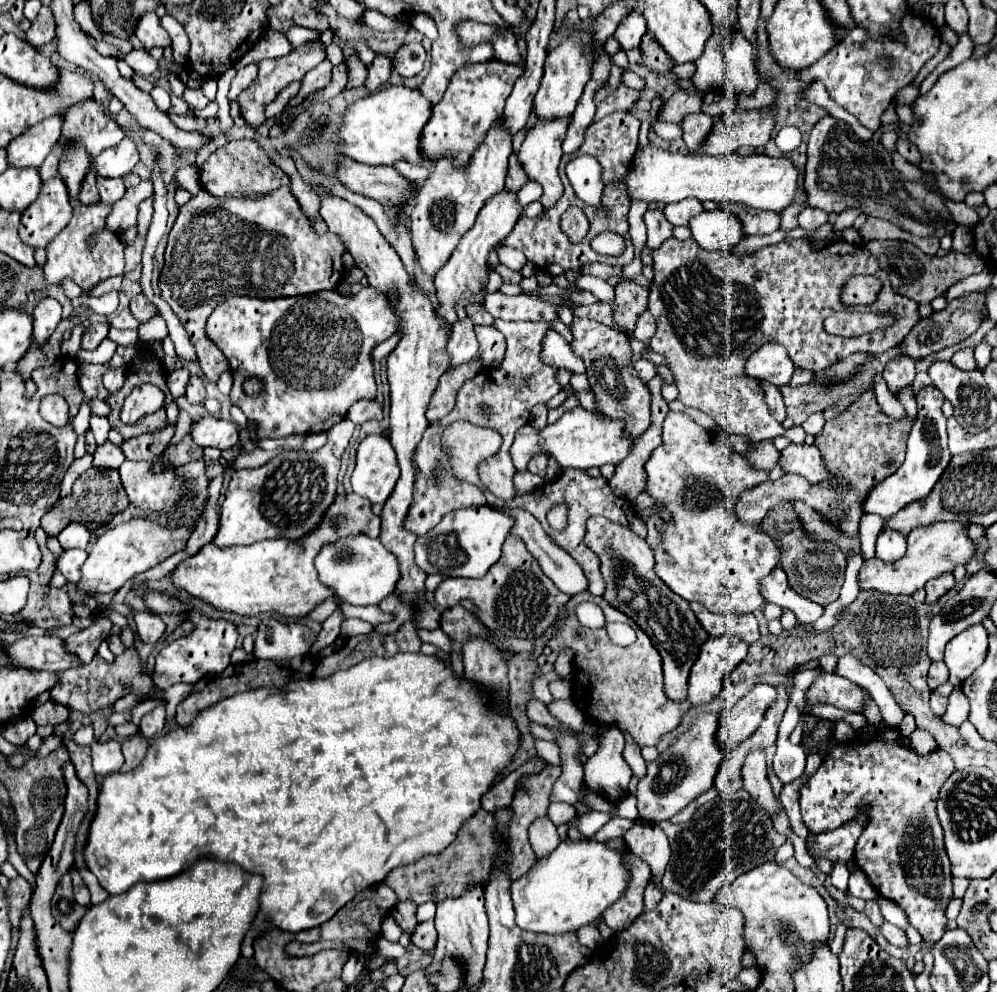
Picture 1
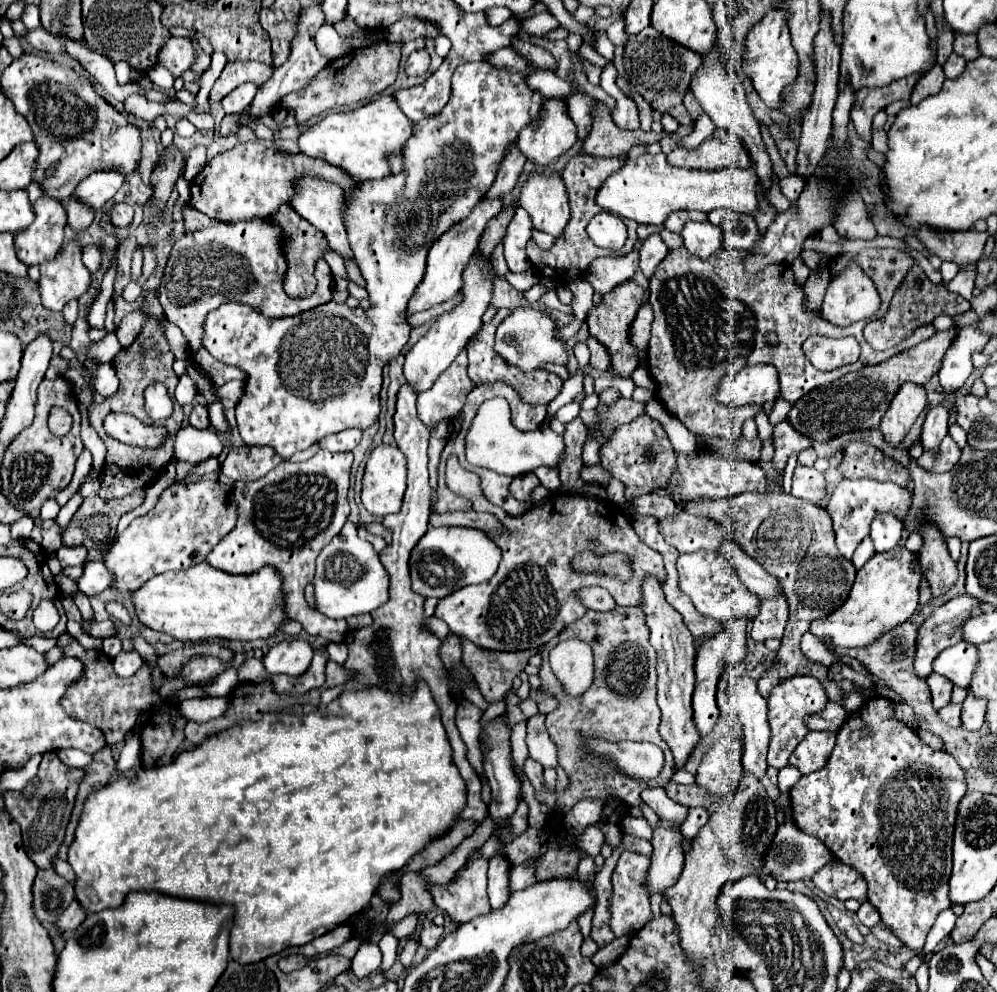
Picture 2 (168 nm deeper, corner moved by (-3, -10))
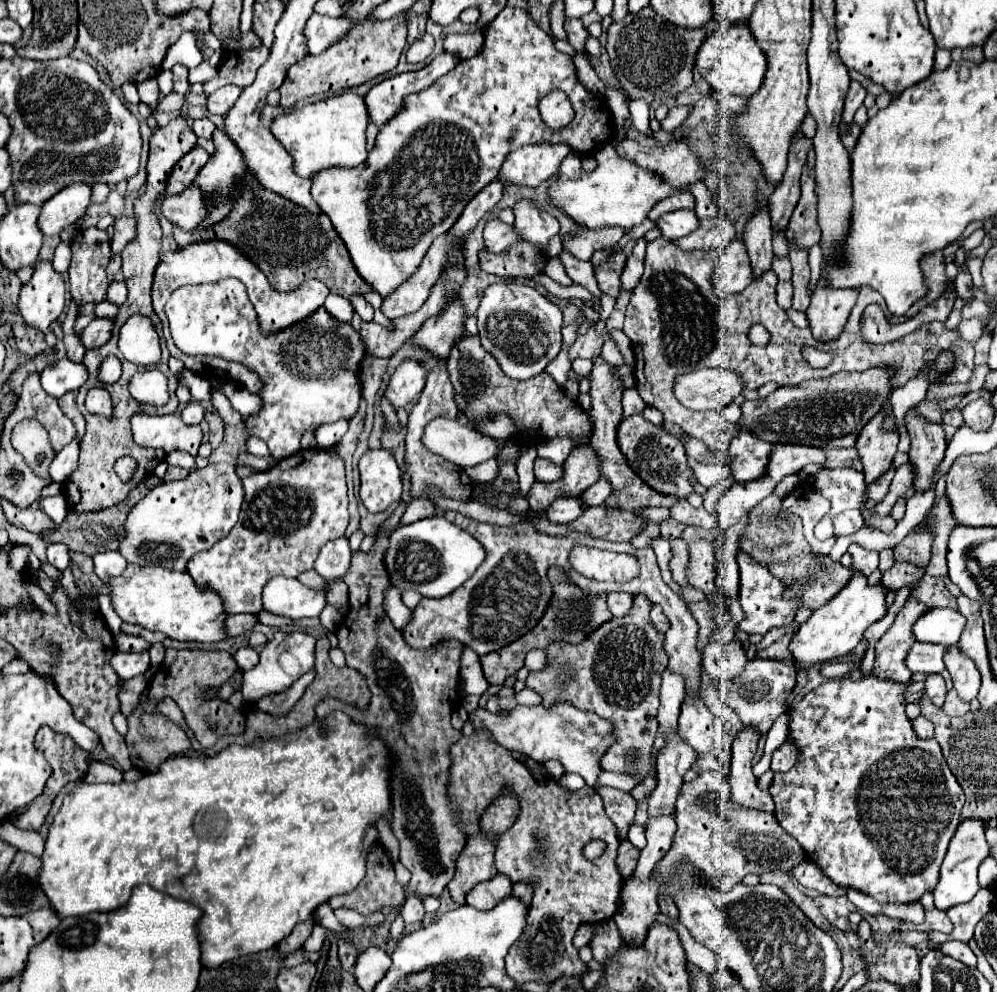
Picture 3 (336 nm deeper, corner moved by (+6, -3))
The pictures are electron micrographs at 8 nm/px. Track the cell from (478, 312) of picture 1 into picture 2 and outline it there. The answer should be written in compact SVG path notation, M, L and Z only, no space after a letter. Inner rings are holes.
M530 306L514 308L514 312L500 322L496 330L494 350L508 364L516 366L520 372L536 372L536 370L542 370L546 364L566 366L570 358L570 354L566 352L566 342L556 338L556 322L550 318L550 314L542 310L534 310Z

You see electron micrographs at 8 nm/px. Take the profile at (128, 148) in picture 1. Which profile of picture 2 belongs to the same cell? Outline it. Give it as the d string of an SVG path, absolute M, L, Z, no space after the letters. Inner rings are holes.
M94 172L78 184L74 198L82 204L88 204L92 210L100 212L104 204L120 190L124 180L126 178L120 176L120 172Z

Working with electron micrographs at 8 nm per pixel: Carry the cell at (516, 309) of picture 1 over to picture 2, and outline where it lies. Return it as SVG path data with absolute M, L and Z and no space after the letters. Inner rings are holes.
M466 348L456 356L456 360L450 364L450 368L436 380L436 384L418 396L418 418L428 426L428 430L434 430L438 422L450 420L454 422L460 418L462 408L466 404L466 396L472 392L474 384L468 380L466 374Z

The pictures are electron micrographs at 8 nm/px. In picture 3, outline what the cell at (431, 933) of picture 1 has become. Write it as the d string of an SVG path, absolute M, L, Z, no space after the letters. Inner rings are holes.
M409 893L409 895L407 895L405 905L401 907L401 917L405 919L405 923L407 923L407 925L413 925L413 927L421 925L421 923L423 923L423 917L425 917L423 901L421 901L417 895Z

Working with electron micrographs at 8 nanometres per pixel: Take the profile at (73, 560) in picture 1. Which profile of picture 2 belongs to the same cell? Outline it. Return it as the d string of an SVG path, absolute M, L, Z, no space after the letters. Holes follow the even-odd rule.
M88 562L84 568L82 578L78 580L78 588L86 594L86 596L94 596L106 588L112 586L112 578L114 574L106 568L104 562Z

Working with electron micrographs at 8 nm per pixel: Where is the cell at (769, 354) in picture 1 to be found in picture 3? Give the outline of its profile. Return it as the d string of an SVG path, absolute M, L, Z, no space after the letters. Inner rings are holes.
M719 367L699 369L695 373L681 375L675 381L675 395L685 407L695 411L721 411L743 391L741 375Z

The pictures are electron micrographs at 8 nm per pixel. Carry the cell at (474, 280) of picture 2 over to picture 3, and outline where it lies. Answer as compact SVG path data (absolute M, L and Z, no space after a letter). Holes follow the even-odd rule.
M405 359L389 379L385 397L393 403L395 409L413 403L425 385L427 369L417 359Z

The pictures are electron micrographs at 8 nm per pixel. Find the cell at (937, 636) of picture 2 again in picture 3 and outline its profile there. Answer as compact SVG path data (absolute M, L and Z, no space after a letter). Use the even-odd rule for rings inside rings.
M907 599L903 609L895 617L895 623L875 643L875 677L889 677L893 681L911 679L913 673L905 665L907 649L911 649L911 645L915 643L915 637L911 637L911 625L915 625L915 619L919 619L927 609L927 605L915 599Z

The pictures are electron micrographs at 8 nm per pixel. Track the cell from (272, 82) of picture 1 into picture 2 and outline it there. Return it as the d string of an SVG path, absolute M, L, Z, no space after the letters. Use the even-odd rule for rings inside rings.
M240 114L224 116L224 120L222 120L222 124L220 124L220 136L230 136L230 134L237 133L238 128L240 128L238 118L240 118Z

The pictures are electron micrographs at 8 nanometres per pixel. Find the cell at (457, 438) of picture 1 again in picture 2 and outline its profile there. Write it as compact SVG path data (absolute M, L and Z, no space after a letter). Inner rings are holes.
M454 456L446 464L446 482L450 490L470 498L476 512L488 512L496 516L496 520L500 520L506 528L506 532L502 532L500 536L496 532L486 532L490 540L502 550L498 572L488 582L460 588L452 592L452 596L438 600L434 612L434 616L444 620L456 636L468 638L478 648L514 652L544 646L568 624L576 622L588 612L588 608L576 596L576 592L586 586L606 588L618 606L638 606L642 602L642 582L648 576L654 576L660 584L664 584L666 580L662 556L640 542L640 538L632 530L630 518L612 502L608 502L606 506L598 506L596 502L580 496L550 494L550 502L534 506L528 514L520 518L512 518L502 508L496 508L482 498L478 476L464 470ZM582 550L620 550L630 554L634 558L634 578L624 584L620 580L576 574L570 562ZM550 590L560 608L550 610ZM566 600L572 600L572 608L564 608L564 604L568 604ZM552 612L556 612L556 616L568 616L568 620L552 620Z

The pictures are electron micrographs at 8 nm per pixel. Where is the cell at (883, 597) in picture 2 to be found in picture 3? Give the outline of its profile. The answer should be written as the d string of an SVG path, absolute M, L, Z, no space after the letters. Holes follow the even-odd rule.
M855 571L847 587L843 587L839 595L835 595L827 605L815 609L813 615L799 627L797 635L789 643L789 651L793 653L797 663L807 669L817 661L831 661L835 657L851 653L863 639L867 627L885 617L887 593L889 589L883 583L869 585L867 577L861 571Z

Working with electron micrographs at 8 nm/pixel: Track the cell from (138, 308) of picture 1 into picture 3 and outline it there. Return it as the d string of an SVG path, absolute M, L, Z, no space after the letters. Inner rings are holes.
M93 319L81 333L81 341L87 349L97 349L105 345L113 335L113 319Z

